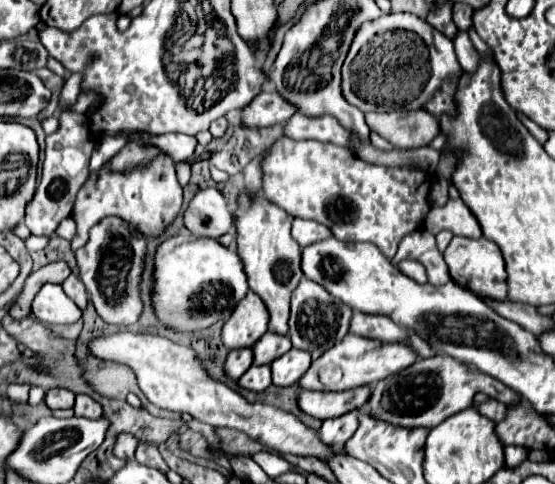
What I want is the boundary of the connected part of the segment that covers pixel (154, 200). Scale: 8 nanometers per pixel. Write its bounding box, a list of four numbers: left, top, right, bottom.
[71,156,183,250]

